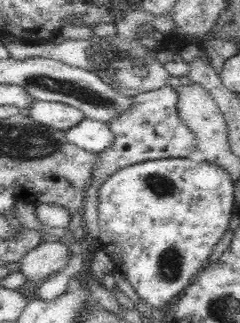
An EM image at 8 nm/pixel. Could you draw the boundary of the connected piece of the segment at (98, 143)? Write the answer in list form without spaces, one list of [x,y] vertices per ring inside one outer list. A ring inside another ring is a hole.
[[[83,119],[79,125],[64,133],[66,141],[86,151],[99,153],[113,145],[113,133],[103,121]]]

